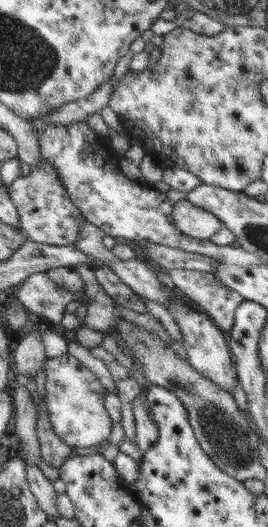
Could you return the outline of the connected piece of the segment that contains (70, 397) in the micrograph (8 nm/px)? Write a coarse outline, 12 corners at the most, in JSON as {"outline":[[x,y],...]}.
{"outline":[[67,352],[43,362],[54,433],[91,448],[111,434],[106,389]]}

